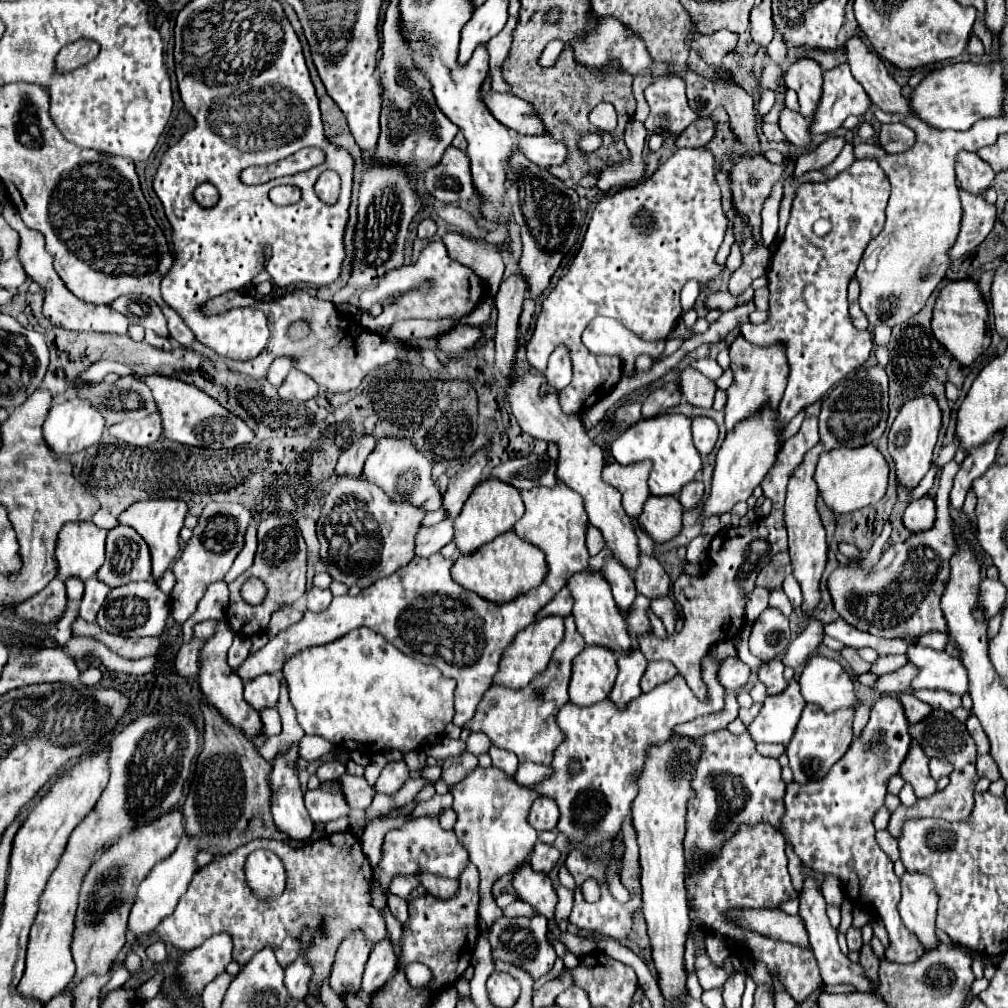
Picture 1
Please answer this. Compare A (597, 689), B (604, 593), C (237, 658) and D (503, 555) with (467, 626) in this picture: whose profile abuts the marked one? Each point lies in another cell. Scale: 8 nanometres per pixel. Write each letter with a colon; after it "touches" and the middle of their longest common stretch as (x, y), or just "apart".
A: apart
B: touches (573, 573)
C: touches (243, 662)
D: touches (520, 593)

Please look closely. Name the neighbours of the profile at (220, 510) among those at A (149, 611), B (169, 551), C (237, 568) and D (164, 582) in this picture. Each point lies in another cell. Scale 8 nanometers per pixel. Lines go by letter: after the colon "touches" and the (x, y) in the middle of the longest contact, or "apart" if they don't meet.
A: touches (170, 607)
B: touches (176, 557)
C: touches (239, 551)
D: touches (175, 581)

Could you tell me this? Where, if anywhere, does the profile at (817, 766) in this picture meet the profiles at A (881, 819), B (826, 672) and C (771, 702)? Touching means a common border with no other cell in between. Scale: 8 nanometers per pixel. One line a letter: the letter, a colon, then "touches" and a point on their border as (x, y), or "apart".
A: apart
B: touches (825, 711)
C: touches (796, 726)

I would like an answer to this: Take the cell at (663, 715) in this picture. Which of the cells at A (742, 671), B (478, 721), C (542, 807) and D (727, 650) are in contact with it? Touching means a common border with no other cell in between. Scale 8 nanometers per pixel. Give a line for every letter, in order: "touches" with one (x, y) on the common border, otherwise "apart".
A: touches (719, 680)
B: touches (558, 730)
C: touches (557, 807)
D: touches (714, 656)

